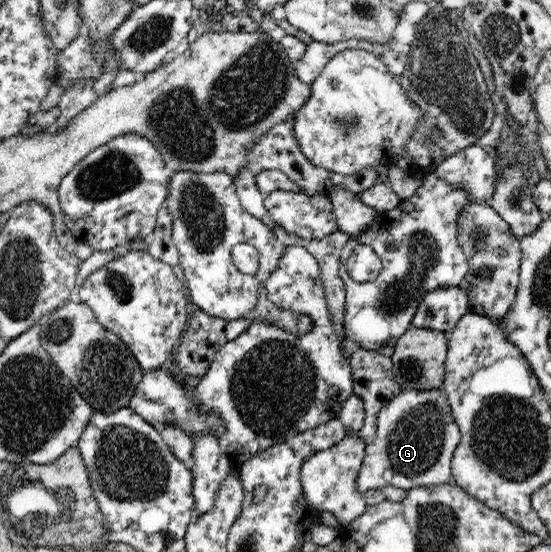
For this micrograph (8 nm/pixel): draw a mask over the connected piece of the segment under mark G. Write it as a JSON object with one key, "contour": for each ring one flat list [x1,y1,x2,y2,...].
{"contour":[[443,389,401,390,377,415,377,431,373,445,365,449,365,456,357,477,357,488,363,493,371,489,385,489,388,486,399,487,403,491,420,486,452,483,452,461,461,437]]}

